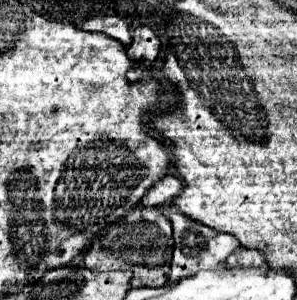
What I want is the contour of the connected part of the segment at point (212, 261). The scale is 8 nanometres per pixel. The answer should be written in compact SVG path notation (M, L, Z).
M174 212L168 216L174 228L174 256L172 256L172 270L170 270L170 280L182 280L188 276L194 276L200 270L208 270L208 268L218 268L222 264L222 260L226 260L236 248L240 248L238 240L230 234L220 234L220 232L212 232L212 228L202 226L198 222L192 222L190 218L186 218L180 212Z

